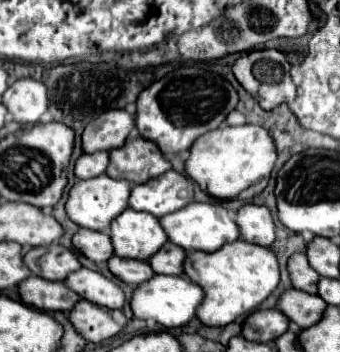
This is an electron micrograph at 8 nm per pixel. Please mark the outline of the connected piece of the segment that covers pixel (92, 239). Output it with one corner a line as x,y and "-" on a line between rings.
80,229
74,239
72,239
74,247
80,249
90,261
94,263
106,263
112,255
114,255
114,247
112,241
106,233
94,233
88,229

